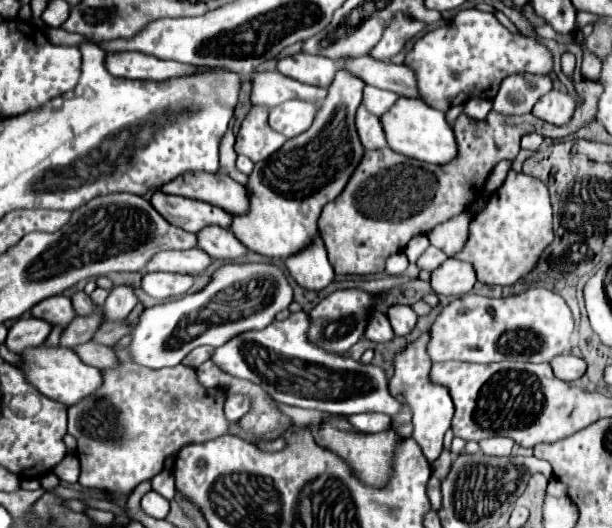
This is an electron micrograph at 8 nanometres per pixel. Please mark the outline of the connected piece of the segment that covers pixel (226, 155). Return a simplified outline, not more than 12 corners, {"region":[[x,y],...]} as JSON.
{"region":[[228,130],[220,146],[220,168],[230,178],[248,184],[248,176],[238,172],[234,134]]}

